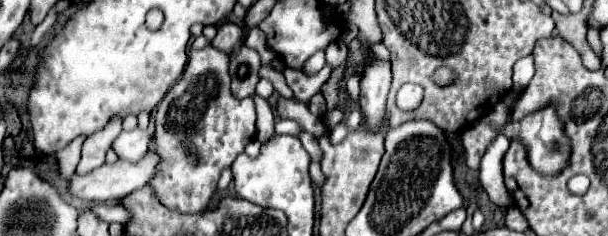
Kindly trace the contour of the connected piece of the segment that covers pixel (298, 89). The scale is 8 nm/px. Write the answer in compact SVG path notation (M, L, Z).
M326 65L320 73L310 75L310 77L306 77L304 73L300 73L298 69L286 67L286 69L284 69L284 77L286 77L288 87L294 91L296 99L302 101L302 103L308 103L310 97L316 95L316 93L320 91L320 87L328 81L328 77L330 77L330 67Z

